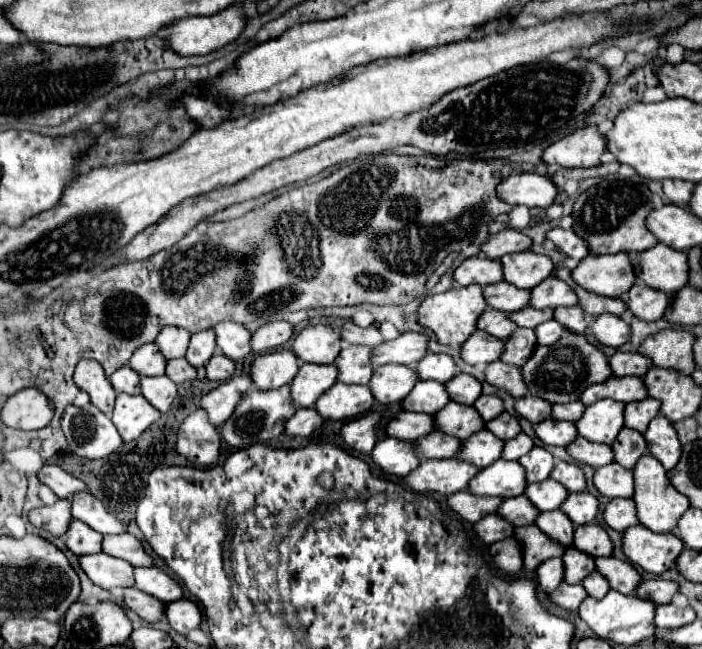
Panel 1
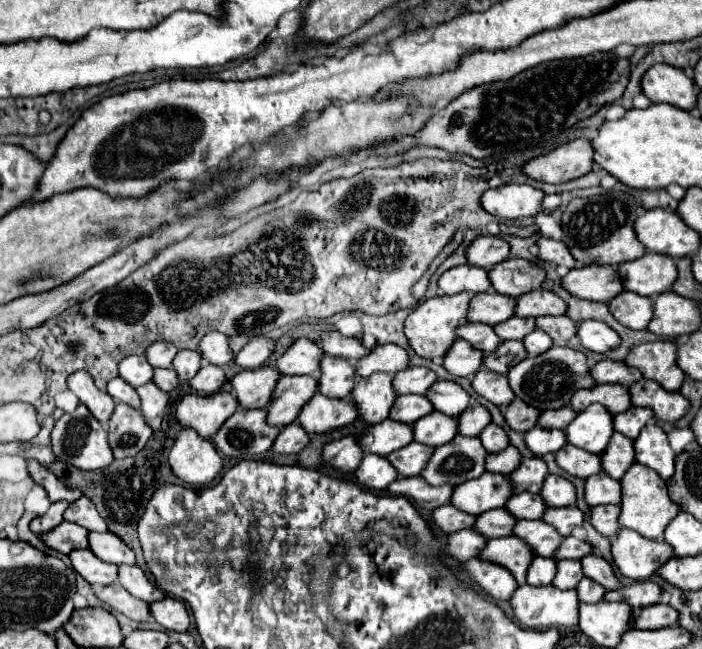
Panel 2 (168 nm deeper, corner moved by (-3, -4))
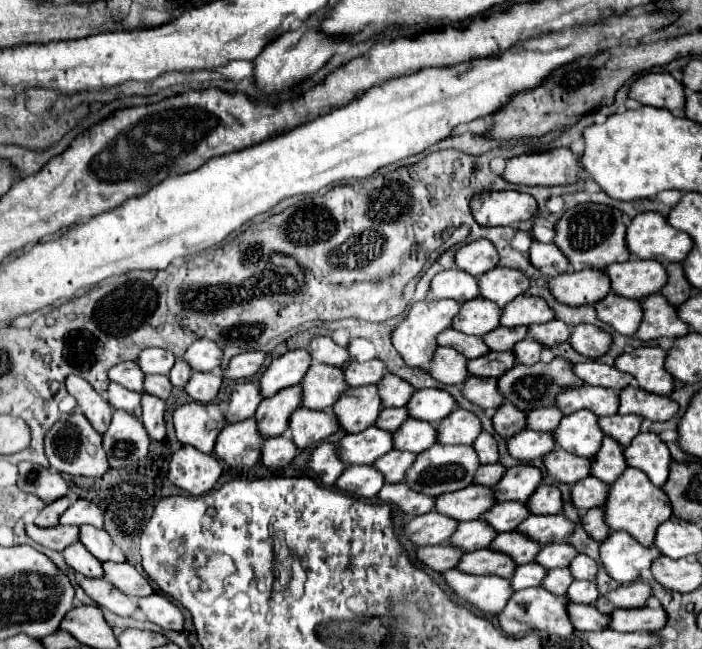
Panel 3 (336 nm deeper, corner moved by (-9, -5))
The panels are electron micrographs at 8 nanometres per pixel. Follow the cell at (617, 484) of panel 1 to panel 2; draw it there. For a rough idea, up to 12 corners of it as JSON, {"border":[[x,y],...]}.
{"border":[[608,473],[586,479],[586,501],[590,505],[620,505],[620,481]]}

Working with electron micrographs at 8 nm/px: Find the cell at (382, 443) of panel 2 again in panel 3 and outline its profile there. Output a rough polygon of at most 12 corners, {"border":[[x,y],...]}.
{"border":[[376,426],[336,444],[348,466],[372,464],[392,450],[392,434]]}

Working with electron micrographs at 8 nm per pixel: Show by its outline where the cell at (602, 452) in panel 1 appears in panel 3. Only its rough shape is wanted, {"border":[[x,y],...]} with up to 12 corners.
{"border":[[554,448],[544,456],[546,474],[560,484],[586,478],[590,458]]}

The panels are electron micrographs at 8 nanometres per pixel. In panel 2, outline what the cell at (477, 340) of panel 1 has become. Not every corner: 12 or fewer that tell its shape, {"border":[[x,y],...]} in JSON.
{"border":[[464,339],[444,357],[456,377],[472,377],[482,367],[484,353]]}

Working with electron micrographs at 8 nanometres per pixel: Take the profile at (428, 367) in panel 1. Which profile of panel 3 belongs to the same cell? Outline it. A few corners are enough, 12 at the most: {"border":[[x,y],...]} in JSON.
{"border":[[394,374],[378,384],[384,408],[406,406],[414,388]]}

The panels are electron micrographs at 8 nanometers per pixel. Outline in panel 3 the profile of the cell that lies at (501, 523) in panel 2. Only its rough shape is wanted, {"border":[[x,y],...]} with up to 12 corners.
{"border":[[482,520],[458,522],[450,546],[464,552],[486,548],[494,530]]}

